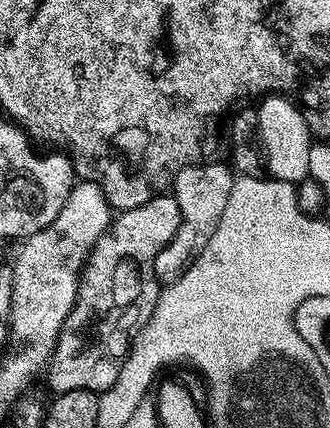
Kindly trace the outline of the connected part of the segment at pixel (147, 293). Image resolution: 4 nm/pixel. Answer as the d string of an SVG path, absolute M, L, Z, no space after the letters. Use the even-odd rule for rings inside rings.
M171 193L156 195L151 201L147 201L147 205L139 205L139 209L120 212L112 220L105 235L101 236L93 247L93 252L81 274L77 303L71 309L57 339L57 347L53 350L48 375L50 374L49 383L54 387L54 392L83 389L100 393L106 391L119 377L119 369L127 357L129 347L133 344L135 329L140 329L148 321L158 297L161 296L162 284L157 282L153 272L155 257L159 257L159 253L168 245L171 237L175 237L180 224L181 214L177 198Z

